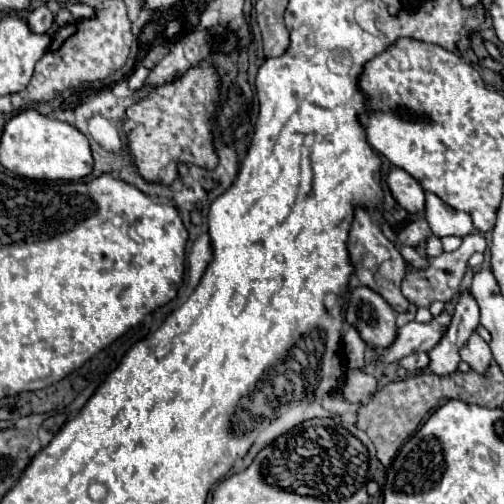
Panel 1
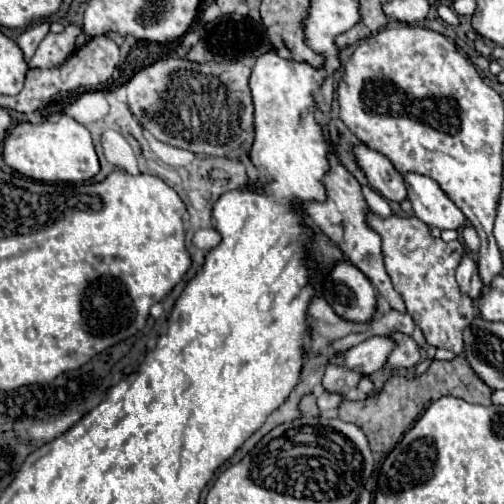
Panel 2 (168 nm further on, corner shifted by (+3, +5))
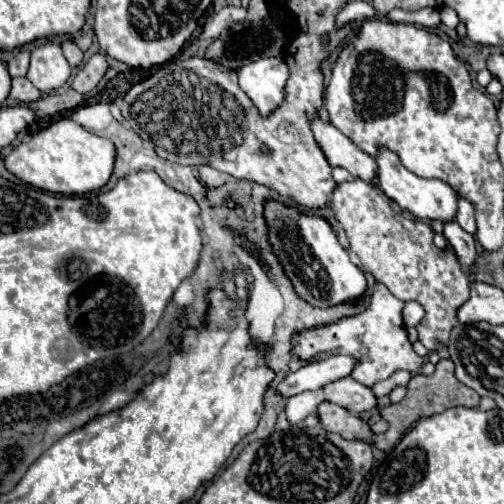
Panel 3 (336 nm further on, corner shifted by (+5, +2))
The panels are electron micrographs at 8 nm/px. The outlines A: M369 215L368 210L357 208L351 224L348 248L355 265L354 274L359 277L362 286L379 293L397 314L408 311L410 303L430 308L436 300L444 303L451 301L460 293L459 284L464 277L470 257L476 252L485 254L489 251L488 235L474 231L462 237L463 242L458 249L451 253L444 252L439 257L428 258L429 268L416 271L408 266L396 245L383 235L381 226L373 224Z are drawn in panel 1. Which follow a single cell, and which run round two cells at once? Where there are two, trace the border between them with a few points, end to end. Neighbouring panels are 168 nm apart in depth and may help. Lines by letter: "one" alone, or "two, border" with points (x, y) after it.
A: two, border (408, 266), (400, 288), (402, 294), (410, 302)

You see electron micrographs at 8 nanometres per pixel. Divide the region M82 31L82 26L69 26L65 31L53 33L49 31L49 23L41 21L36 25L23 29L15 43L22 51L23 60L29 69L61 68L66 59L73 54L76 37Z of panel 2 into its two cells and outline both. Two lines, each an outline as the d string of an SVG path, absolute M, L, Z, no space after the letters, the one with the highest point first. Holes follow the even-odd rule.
M41 21L41 23L23 29L18 38L15 38L15 43L19 51L22 51L23 60L26 60L26 63L30 63L30 59L34 57L38 45L47 36L48 31L49 23Z
M69 23L61 34L48 31L47 36L38 45L34 57L28 63L29 69L61 68L66 63L66 59L73 54L76 37L81 31L80 24L69 26Z

